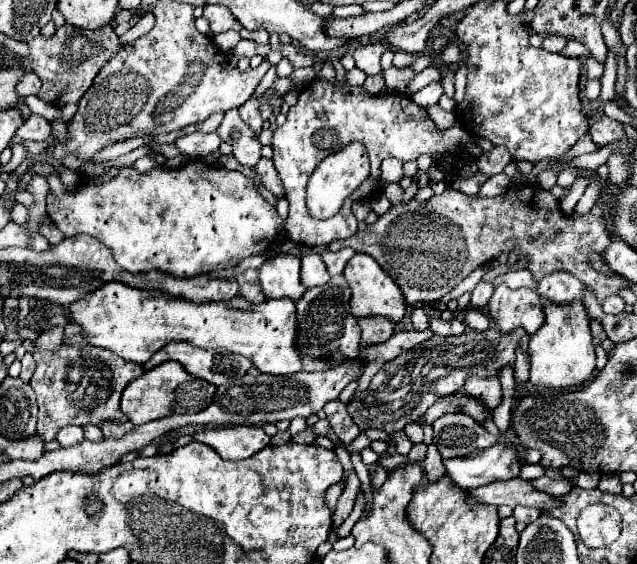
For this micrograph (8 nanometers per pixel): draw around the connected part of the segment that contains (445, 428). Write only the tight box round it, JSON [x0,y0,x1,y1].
[434,414,500,458]

